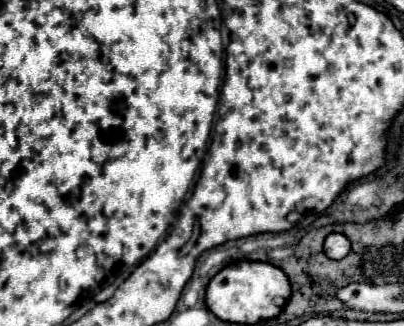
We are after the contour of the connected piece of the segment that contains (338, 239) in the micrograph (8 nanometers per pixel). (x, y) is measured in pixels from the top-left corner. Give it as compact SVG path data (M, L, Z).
M331 234L324 242L326 255L334 260L341 260L349 254L351 242L343 234Z

